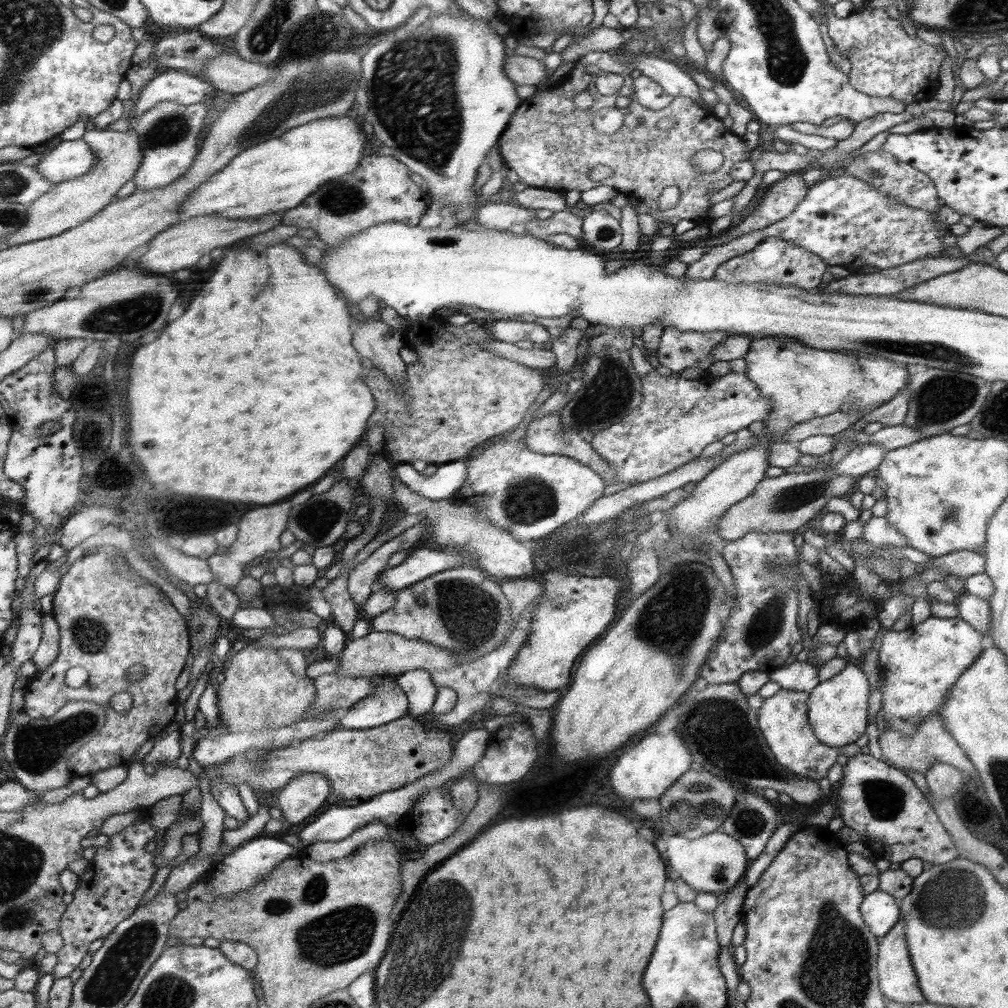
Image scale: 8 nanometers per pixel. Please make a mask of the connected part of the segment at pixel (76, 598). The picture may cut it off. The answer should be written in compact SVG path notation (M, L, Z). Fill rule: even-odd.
M91 554L84 555L81 558L78 558L69 569L65 569L58 589L54 594L53 598L53 609L51 610L51 615L57 620L59 626L60 633L60 642L59 642L59 653L56 657L56 660L52 662L52 665L46 669L46 671L42 671L37 673L34 678L31 678L26 686L25 690L25 703L22 708L22 712L28 714L35 719L49 719L51 716L54 716L62 708L67 702L72 701L81 701L85 700L88 702L95 702L99 704L105 710L105 723L104 726L98 731L95 737L92 737L80 750L77 750L71 757L68 763L68 770L71 772L72 777L74 776L90 776L91 773L96 772L97 770L102 770L103 768L110 768L111 766L129 766L134 761L132 757L135 752L139 750L139 748L146 742L147 740L152 739L159 733L162 733L171 723L177 718L177 716L181 716L181 702L178 701L177 691L174 685L176 684L177 678L184 670L185 664L187 663L188 653L190 650L189 643L189 631L187 629L187 622L184 621L184 618L178 613L178 610L173 606L169 596L162 592L159 587L155 587L154 585L146 585L142 587L132 582L132 580L128 580L128 578L124 578L118 570L116 570L116 566L104 556L104 554ZM134 664L142 664L142 667L146 669L146 676L142 678L142 680L138 680L138 682L132 682L130 678L128 678L128 670L130 667L134 666ZM74 667L82 667L88 671L90 678L88 681L79 688L72 688L66 685L65 676L70 668ZM118 692L129 692L132 695L132 708L128 711L124 711L122 714L120 712L116 712L110 706L110 698L114 696L114 694L118 694Z

